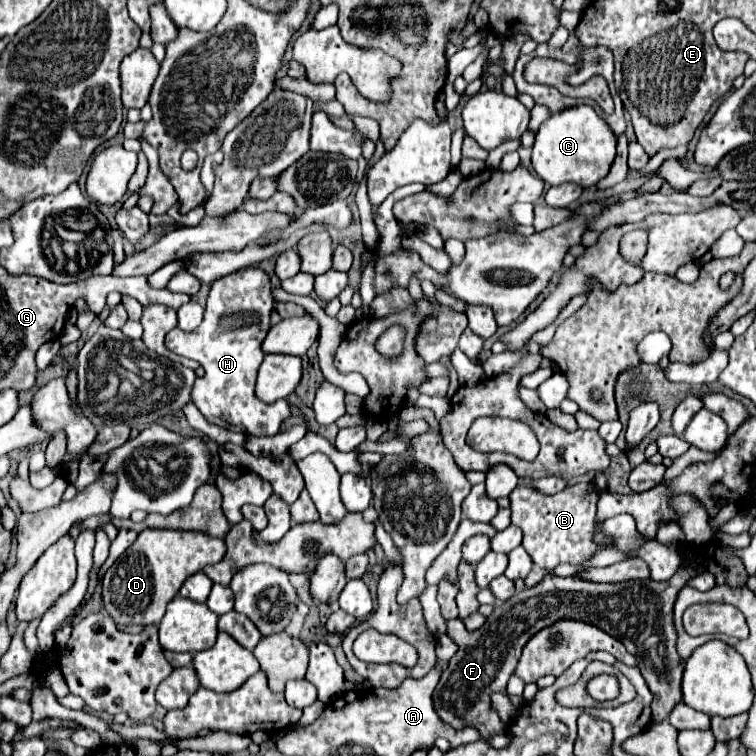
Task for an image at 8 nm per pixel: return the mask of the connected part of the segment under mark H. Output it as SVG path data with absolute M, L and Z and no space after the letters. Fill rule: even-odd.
M240 269L232 275L218 279L216 283L212 283L206 311L204 311L204 321L194 331L168 333L168 337L164 341L166 347L176 355L196 359L206 371L204 377L200 381L196 381L196 387L192 389L192 401L200 409L200 413L206 417L208 423L214 423L214 425L220 425L220 427L232 431L233 427L239 427L250 435L276 435L282 429L284 419L290 417L288 401L282 399L276 403L262 403L254 393L256 373L264 359L262 341L270 329L272 307L274 307L274 297L272 297L272 285L270 285L268 275L260 269Z

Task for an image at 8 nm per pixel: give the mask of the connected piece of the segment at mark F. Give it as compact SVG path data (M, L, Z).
M684 563L668 581L636 579L622 583L592 583L582 577L548 575L536 587L518 591L512 599L498 603L486 623L476 631L468 631L460 619L446 621L446 635L456 643L458 651L450 659L434 691L436 713L450 723L450 711L466 711L462 721L468 727L476 727L482 733L482 741L506 733L508 725L500 721L498 713L490 707L490 695L494 691L506 691L506 683L516 669L524 641L542 627L556 623L556 619L584 619L620 639L628 653L638 659L638 669L654 695L650 705L652 721L668 719L670 711L682 701L680 685L684 673L684 661L676 653L672 607L678 591L700 573L700 565Z

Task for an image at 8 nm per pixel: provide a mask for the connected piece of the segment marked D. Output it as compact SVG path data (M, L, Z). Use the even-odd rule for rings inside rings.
M144 529L138 539L114 561L102 579L102 609L120 625L152 625L164 617L166 605L174 599L182 583L202 571L206 565L218 563L226 553L224 539L210 537L200 531L174 531L174 529Z

